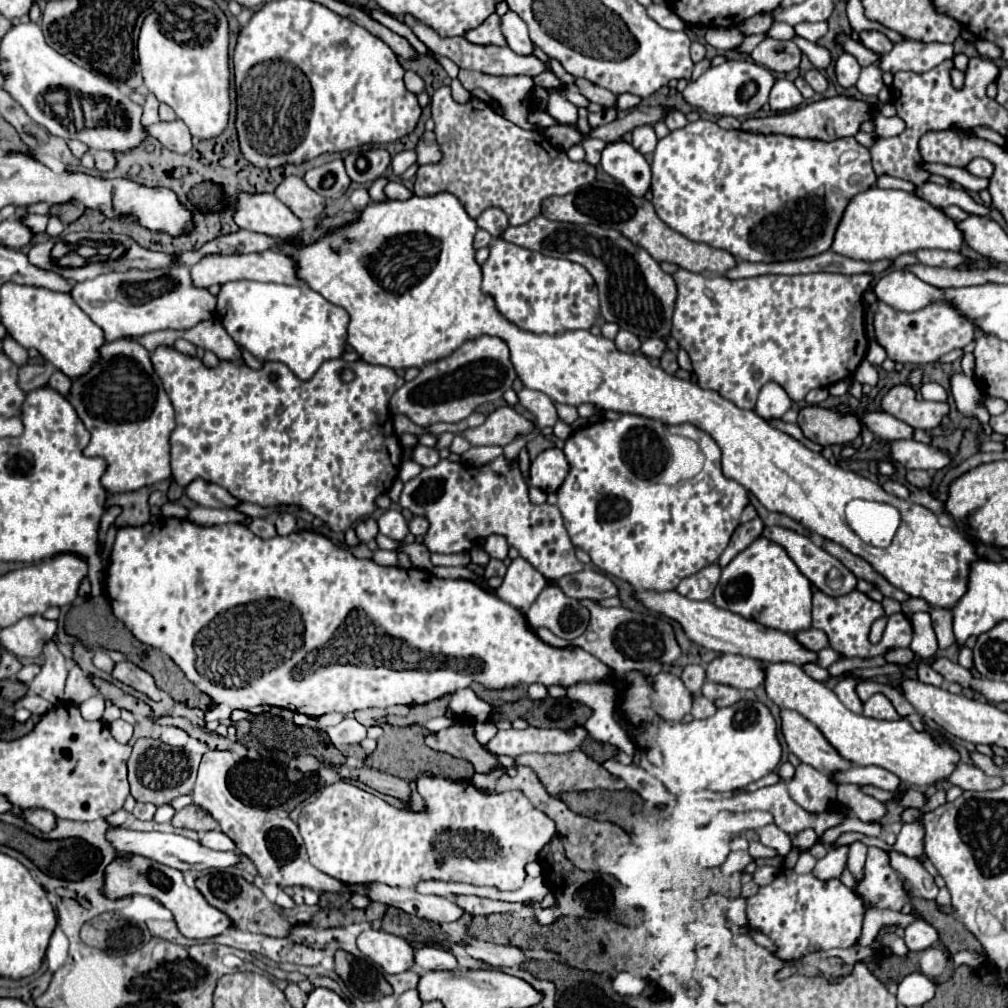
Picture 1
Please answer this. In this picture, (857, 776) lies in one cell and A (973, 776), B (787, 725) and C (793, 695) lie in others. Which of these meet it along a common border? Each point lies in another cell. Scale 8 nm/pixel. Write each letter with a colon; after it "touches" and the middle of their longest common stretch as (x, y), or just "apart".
A: apart
B: touches (844, 770)
C: touches (881, 767)

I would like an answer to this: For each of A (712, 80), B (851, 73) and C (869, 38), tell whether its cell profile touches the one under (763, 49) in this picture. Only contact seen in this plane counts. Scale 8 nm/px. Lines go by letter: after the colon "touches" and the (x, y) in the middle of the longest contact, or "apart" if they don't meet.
A: touches (762, 65)
B: apart
C: apart

